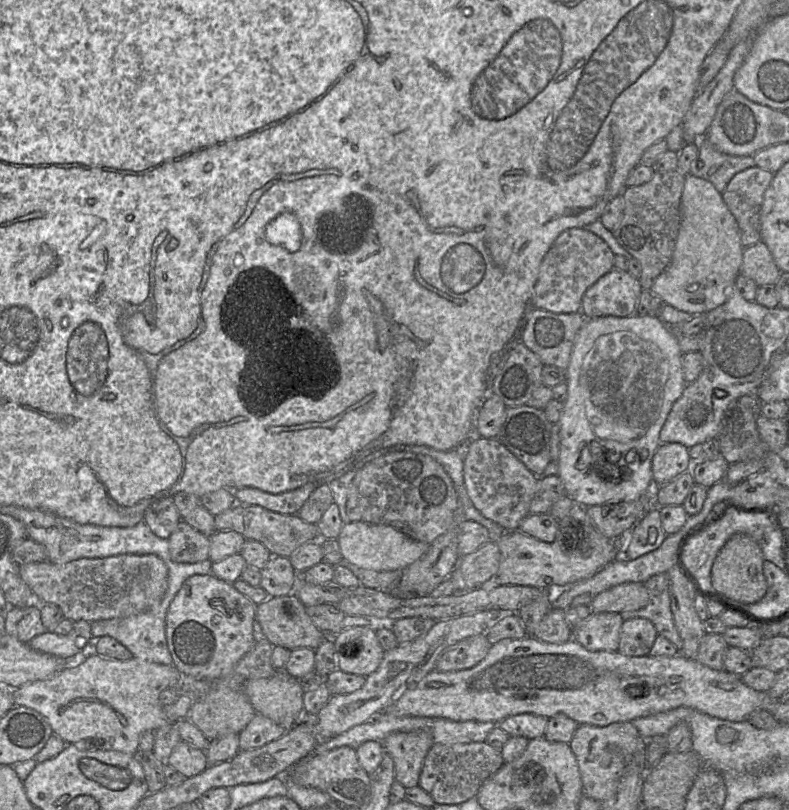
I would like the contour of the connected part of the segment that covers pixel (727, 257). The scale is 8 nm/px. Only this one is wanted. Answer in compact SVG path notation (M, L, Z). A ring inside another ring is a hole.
M685 175L680 210L681 222L672 259L650 291L677 310L706 314L726 301L726 288L735 284L740 274L744 247L734 216L711 182Z

